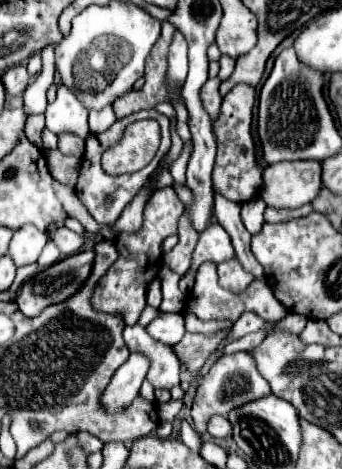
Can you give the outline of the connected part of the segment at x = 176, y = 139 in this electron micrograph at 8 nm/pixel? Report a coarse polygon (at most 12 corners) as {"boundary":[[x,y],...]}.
{"boundary":[[177,121],[170,122],[172,144],[164,156],[165,169],[182,151],[183,142],[177,133]]}

